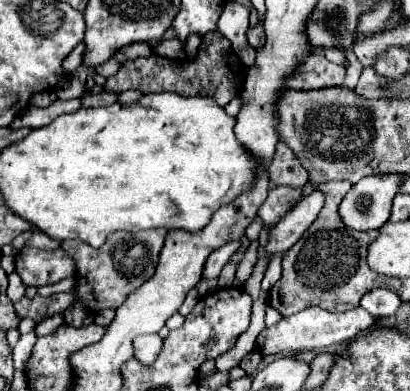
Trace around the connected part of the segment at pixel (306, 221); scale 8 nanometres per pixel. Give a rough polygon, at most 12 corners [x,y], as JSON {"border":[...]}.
{"border":[[313,190],[273,230],[269,256],[289,250],[325,204]]}

